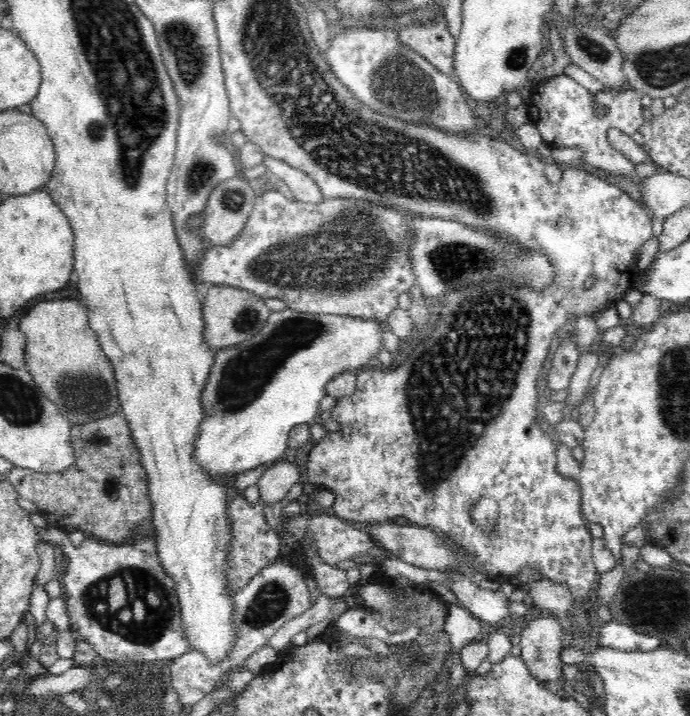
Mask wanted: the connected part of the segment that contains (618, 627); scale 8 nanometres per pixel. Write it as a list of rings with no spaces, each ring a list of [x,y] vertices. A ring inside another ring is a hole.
[[[612,619],[600,628],[598,645],[622,652],[648,652],[660,648],[660,640]]]

